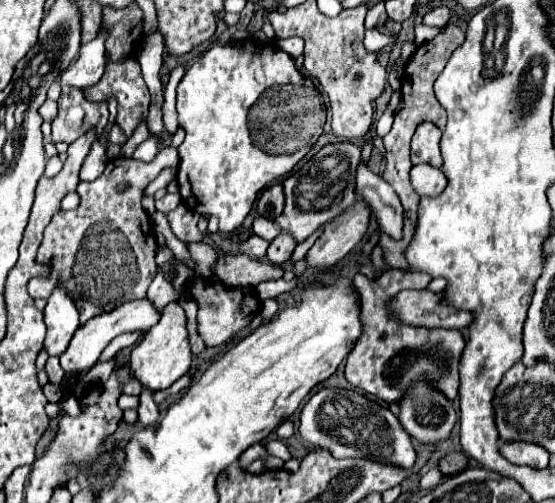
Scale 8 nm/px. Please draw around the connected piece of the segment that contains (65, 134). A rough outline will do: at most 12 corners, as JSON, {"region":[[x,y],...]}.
{"region":[[63,86],[53,144],[71,144],[89,130],[101,138],[107,106],[85,102],[79,88]]}

